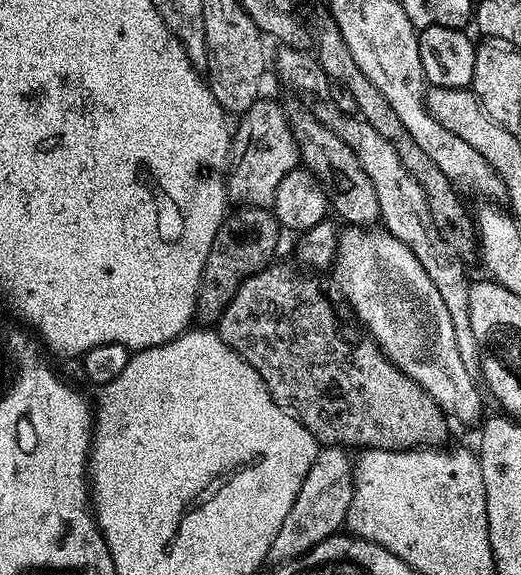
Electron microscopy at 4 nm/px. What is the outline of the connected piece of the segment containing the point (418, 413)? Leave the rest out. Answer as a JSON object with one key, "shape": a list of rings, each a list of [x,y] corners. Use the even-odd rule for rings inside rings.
{"shape":[[[271,263],[265,269],[261,269],[259,273],[254,273],[251,277],[246,277],[244,283],[240,287],[240,291],[236,291],[236,295],[232,295],[232,299],[228,303],[228,307],[222,312],[221,317],[216,322],[216,332],[219,337],[224,339],[224,343],[228,343],[228,347],[235,349],[246,362],[260,375],[260,379],[264,383],[264,387],[268,387],[268,391],[272,395],[274,402],[281,407],[286,413],[291,414],[314,436],[314,440],[322,447],[349,447],[348,445],[362,445],[363,450],[368,449],[420,449],[423,447],[442,447],[447,443],[446,436],[450,433],[451,422],[448,420],[442,409],[432,399],[432,395],[428,395],[428,391],[424,391],[424,387],[420,387],[420,383],[416,383],[412,379],[408,379],[408,375],[404,375],[404,371],[397,369],[387,357],[382,354],[382,350],[378,348],[375,341],[371,341],[365,332],[349,333],[342,326],[342,321],[338,318],[338,313],[334,310],[332,302],[326,298],[326,293],[313,281],[310,277],[305,277],[302,273],[293,273],[286,265],[278,265],[279,263]]]}

